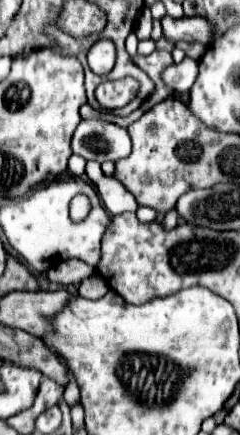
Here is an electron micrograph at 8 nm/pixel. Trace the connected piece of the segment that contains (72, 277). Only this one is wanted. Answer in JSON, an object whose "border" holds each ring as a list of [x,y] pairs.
{"border":[[[67,259],[67,261],[61,261],[57,263],[55,267],[51,267],[47,271],[47,277],[49,281],[55,281],[55,283],[61,283],[61,285],[79,285],[83,279],[91,277],[93,275],[93,267],[83,263],[81,259]]]}

